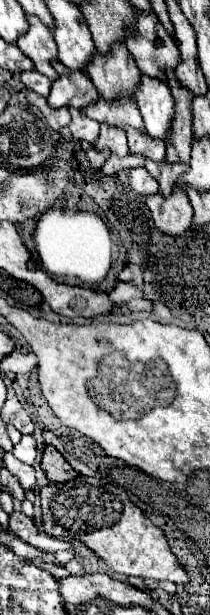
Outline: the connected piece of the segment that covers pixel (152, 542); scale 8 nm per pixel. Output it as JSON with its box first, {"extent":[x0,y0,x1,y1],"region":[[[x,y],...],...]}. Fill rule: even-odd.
{"extent":[40,444,188,584],"region":[[[48,444],[44,448],[42,454],[42,470],[46,474],[46,478],[50,480],[48,486],[40,488],[40,506],[42,506],[42,526],[46,534],[52,534],[56,538],[66,538],[66,540],[80,540],[84,542],[98,558],[104,560],[104,564],[124,576],[140,576],[140,578],[152,578],[152,580],[170,580],[174,584],[186,584],[188,582],[188,574],[184,572],[184,568],[178,564],[176,556],[170,552],[170,546],[166,542],[166,536],[160,528],[156,528],[146,514],[134,506],[128,498],[128,494],[112,484],[102,484],[96,478],[90,476],[78,476],[76,470],[72,470],[72,466],[64,460],[64,456],[52,446]]]}

